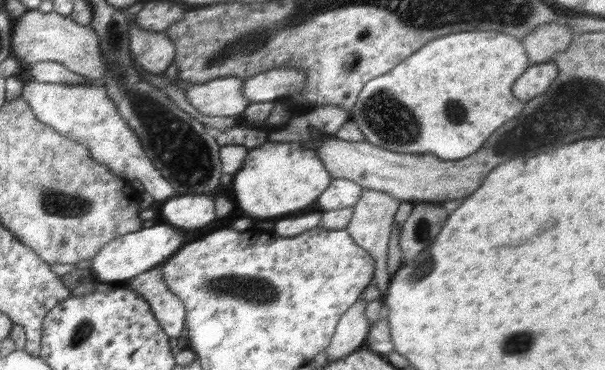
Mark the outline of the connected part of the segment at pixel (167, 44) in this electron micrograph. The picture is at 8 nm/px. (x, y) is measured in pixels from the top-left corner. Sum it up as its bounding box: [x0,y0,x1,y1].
[129,19,175,75]

